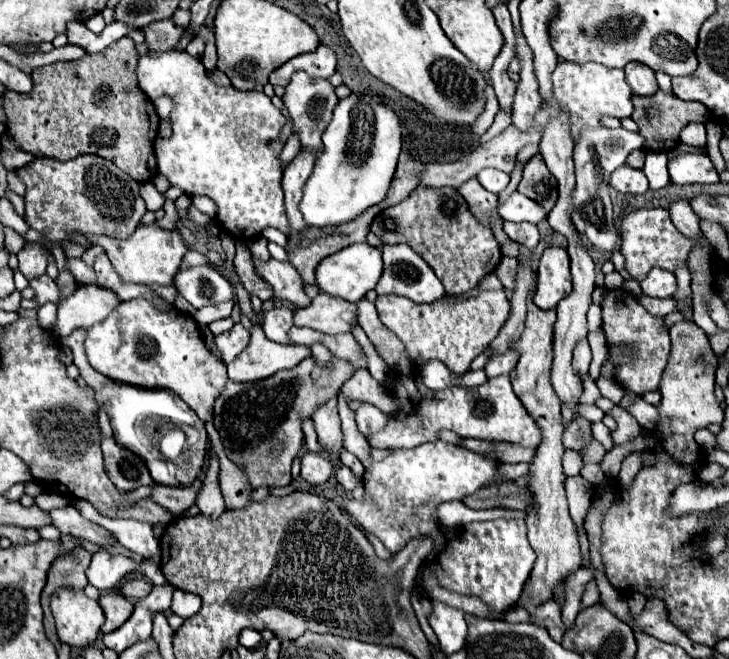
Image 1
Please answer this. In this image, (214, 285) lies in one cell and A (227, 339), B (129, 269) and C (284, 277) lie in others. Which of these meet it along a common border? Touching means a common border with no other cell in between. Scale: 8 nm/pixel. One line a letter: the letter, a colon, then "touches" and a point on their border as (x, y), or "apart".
A: apart
B: touches (174, 276)
C: apart

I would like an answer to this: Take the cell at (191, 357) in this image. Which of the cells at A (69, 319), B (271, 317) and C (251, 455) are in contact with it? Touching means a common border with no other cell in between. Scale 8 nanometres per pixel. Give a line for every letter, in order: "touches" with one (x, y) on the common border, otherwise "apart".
A: touches (106, 317)
B: apart
C: touches (216, 399)

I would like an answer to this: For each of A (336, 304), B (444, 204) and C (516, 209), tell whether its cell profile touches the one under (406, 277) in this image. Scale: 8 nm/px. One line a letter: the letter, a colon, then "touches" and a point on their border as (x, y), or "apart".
A: apart
B: touches (423, 259)
C: apart

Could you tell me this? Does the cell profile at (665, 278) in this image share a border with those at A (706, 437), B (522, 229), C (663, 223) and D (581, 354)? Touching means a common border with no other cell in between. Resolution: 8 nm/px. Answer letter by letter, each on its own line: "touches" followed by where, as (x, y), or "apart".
A: apart
B: apart
C: touches (659, 267)
D: apart

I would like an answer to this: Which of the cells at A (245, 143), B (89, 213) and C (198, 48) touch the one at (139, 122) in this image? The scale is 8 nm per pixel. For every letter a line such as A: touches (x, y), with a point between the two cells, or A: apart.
A: touches (137, 82)
B: touches (95, 155)
C: apart

